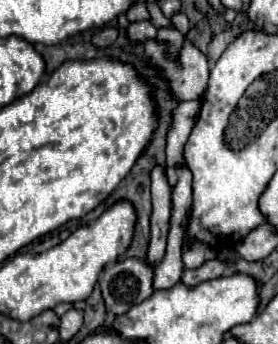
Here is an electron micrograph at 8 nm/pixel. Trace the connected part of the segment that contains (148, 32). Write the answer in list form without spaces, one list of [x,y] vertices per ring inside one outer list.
[[[138,21],[138,23],[132,23],[128,27],[128,37],[132,41],[146,41],[150,37],[156,37],[156,27],[150,23],[150,21]]]

